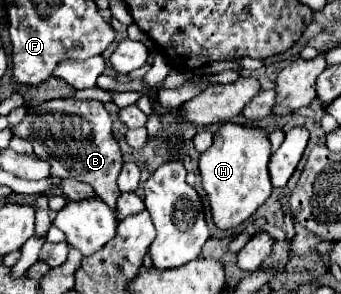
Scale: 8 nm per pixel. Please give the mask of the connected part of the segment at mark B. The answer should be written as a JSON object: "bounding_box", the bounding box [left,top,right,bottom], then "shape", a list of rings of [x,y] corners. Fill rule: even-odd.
{"bounding_box":[16,98,122,210],"shape":[[[76,98],[44,102],[36,110],[28,110],[24,122],[16,126],[16,136],[32,140],[34,154],[52,162],[52,176],[88,182],[98,198],[116,210],[116,198],[120,196],[116,178],[122,168],[122,152],[112,134],[112,118],[102,102]]]}

